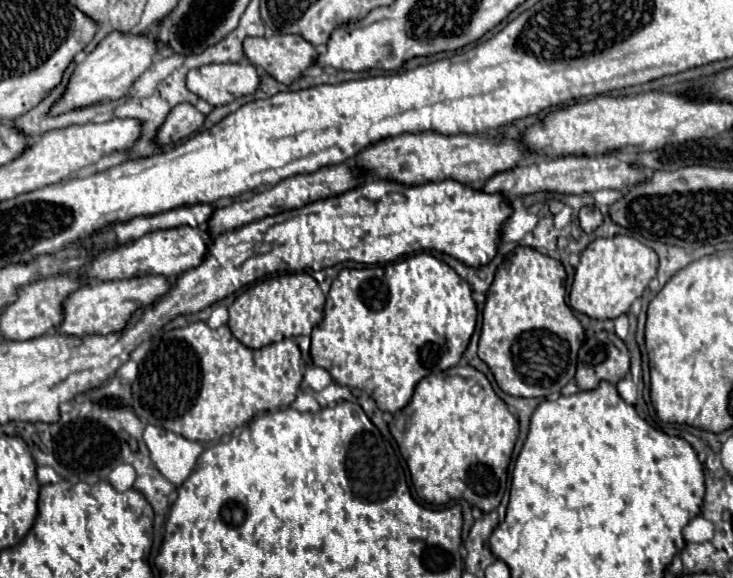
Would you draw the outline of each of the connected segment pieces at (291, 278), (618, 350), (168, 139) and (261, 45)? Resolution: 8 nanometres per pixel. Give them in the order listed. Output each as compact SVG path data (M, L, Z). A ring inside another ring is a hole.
M288 273L282 277L268 277L252 287L248 287L230 305L228 327L232 335L250 349L260 349L270 343L282 341L286 337L310 335L310 331L322 321L324 315L324 293L320 291L316 279L308 273Z
M600 331L584 341L578 353L576 385L582 391L596 389L600 381L618 383L630 373L630 351L616 333Z
M190 103L176 105L168 117L164 119L164 125L160 125L160 133L156 133L156 145L164 147L170 143L176 143L180 139L190 137L196 133L204 123L204 115Z
M274 35L270 39L248 37L244 41L244 53L254 65L266 69L276 81L284 81L284 85L302 77L304 69L310 69L318 57L316 47L296 35Z

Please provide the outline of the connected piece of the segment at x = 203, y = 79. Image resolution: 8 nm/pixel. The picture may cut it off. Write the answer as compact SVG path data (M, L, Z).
M246 58L240 63L211 63L190 69L186 87L214 107L252 95L260 87L260 75Z

